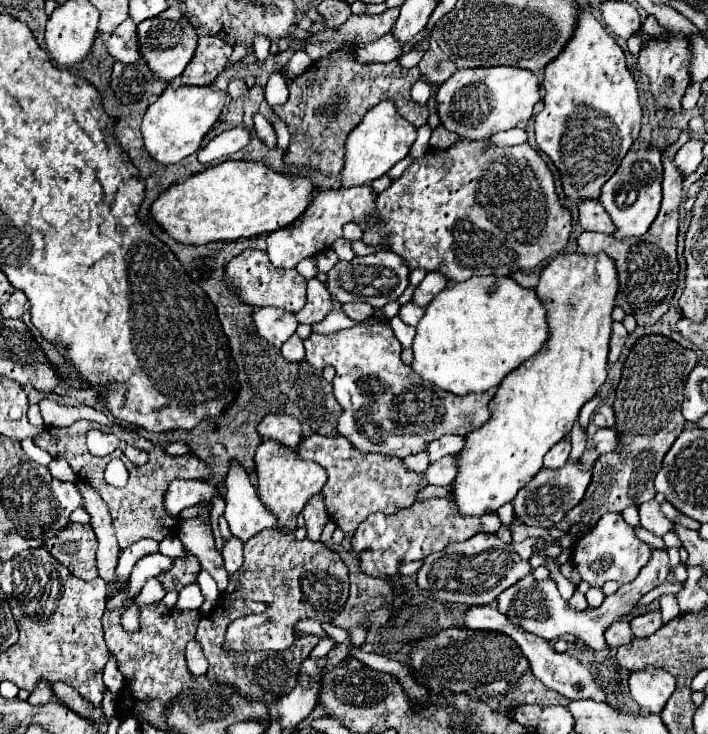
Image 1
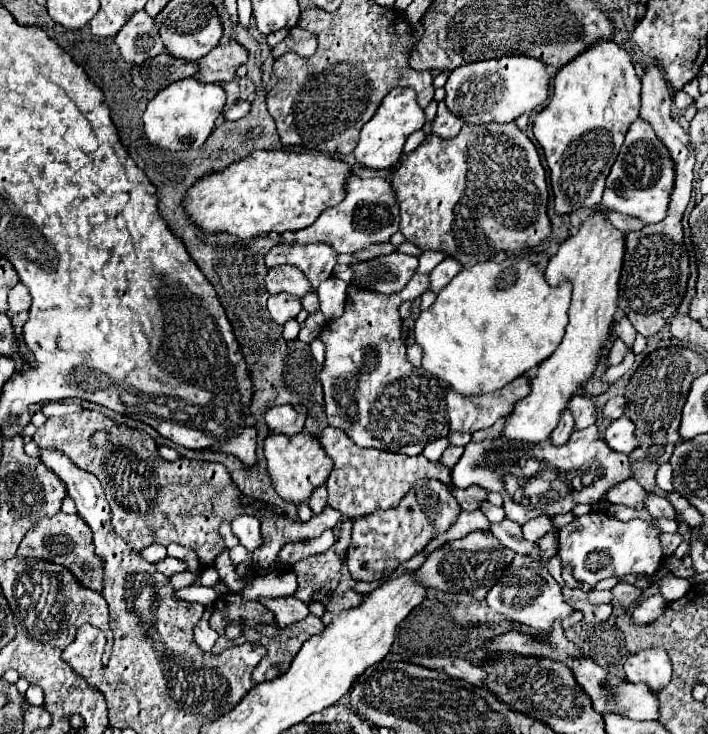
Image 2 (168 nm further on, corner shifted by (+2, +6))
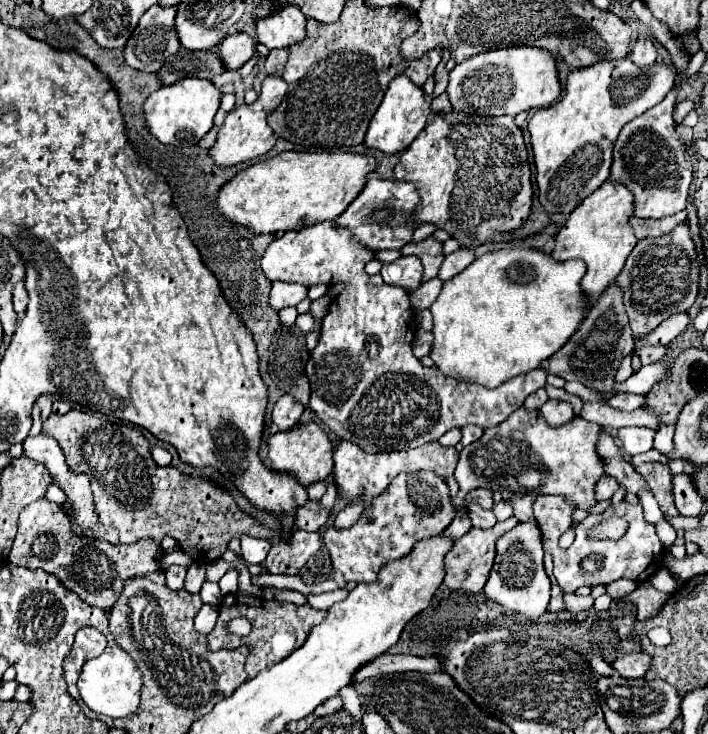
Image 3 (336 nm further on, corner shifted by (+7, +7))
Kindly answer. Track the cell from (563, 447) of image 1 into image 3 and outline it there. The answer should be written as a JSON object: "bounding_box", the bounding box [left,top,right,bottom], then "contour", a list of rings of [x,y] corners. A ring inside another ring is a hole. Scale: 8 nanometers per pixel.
{"bounding_box":[540,400,574,426],"contour":[[[548,400],[540,412],[544,414],[546,422],[550,426],[562,426],[566,424],[568,420],[574,418],[574,412],[572,412],[572,406],[568,402],[560,402],[560,400]]]}

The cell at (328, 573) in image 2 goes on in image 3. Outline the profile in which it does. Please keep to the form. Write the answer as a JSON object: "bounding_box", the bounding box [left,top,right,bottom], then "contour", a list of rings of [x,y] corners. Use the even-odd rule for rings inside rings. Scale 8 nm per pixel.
{"bounding_box":[334,496,364,528],"contour":[[[358,496],[352,504],[348,504],[342,512],[336,514],[334,526],[336,528],[350,528],[352,524],[356,524],[356,520],[360,518],[362,512],[364,512],[364,500],[362,500],[362,496]]]}

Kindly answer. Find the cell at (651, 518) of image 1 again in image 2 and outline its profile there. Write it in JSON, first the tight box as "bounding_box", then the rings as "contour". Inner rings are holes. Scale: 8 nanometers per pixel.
{"bounding_box":[607,479,647,507],"contour":[[[627,479],[627,481],[621,481],[621,485],[615,485],[607,497],[611,503],[637,507],[637,505],[645,503],[647,493],[645,493],[645,489],[641,489],[641,485],[637,485],[637,481]]]}

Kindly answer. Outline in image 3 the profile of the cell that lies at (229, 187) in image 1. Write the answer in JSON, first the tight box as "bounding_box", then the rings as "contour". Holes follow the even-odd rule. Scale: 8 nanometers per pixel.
{"bounding_box":[218,152,378,234],"contour":[[[282,152],[268,162],[258,162],[230,180],[218,194],[218,210],[232,222],[252,228],[258,234],[274,234],[278,230],[300,230],[304,226],[314,226],[324,220],[334,220],[340,216],[348,204],[362,192],[366,176],[378,166],[374,156],[352,154],[352,152]]]}

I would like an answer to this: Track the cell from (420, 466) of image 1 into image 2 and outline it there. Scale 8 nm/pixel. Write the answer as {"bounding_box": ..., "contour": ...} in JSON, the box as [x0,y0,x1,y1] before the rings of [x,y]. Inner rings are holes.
{"bounding_box":[423,439,449,461],"contour":[[[437,439],[437,441],[429,443],[429,445],[423,449],[423,457],[427,457],[429,461],[437,461],[437,459],[441,457],[441,453],[445,451],[447,445],[449,445],[449,443],[447,443],[445,439]]]}

